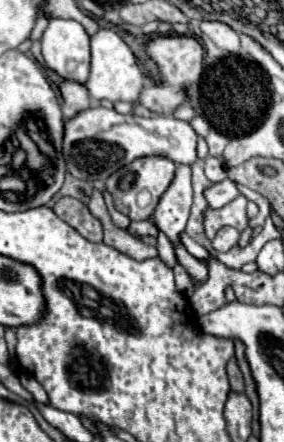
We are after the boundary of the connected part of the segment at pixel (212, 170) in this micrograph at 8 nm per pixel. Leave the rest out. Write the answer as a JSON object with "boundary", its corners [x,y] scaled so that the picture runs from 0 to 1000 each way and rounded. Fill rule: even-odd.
{"boundary":[[[732,353],[725,357],[725,398],[732,398],[739,412],[782,412],[782,407],[796,407],[803,403],[796,371],[775,357]]]}

